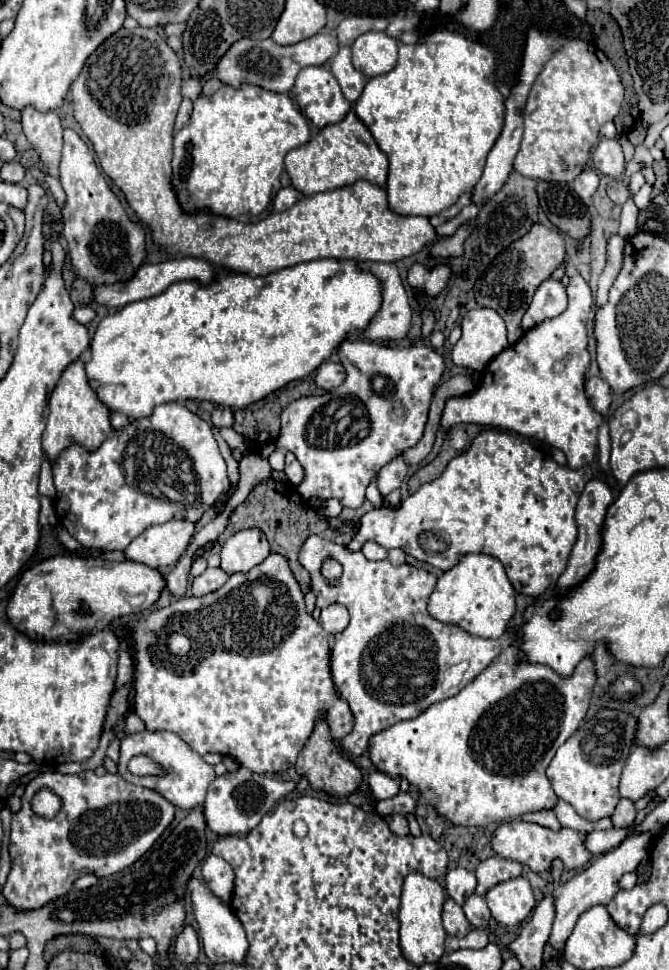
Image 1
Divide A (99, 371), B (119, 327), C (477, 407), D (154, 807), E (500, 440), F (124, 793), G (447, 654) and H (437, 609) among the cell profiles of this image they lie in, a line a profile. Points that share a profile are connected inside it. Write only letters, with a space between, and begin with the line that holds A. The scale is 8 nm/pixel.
A B
C
D F
E
G
H

